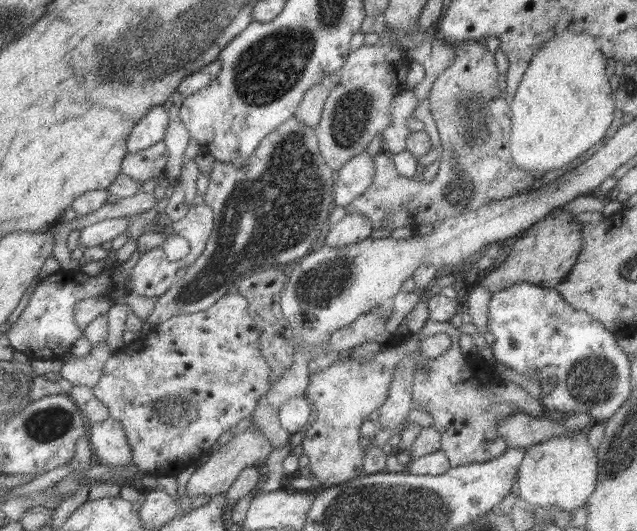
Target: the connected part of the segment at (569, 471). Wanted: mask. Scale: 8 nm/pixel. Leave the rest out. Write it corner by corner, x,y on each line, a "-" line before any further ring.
574,432
556,436
542,443
535,443
525,448
525,452
515,478
514,492
518,498
532,506
556,506
560,510
572,513
574,510
585,505
586,500
596,487
596,476
598,475
597,455
595,449
588,444
586,432

